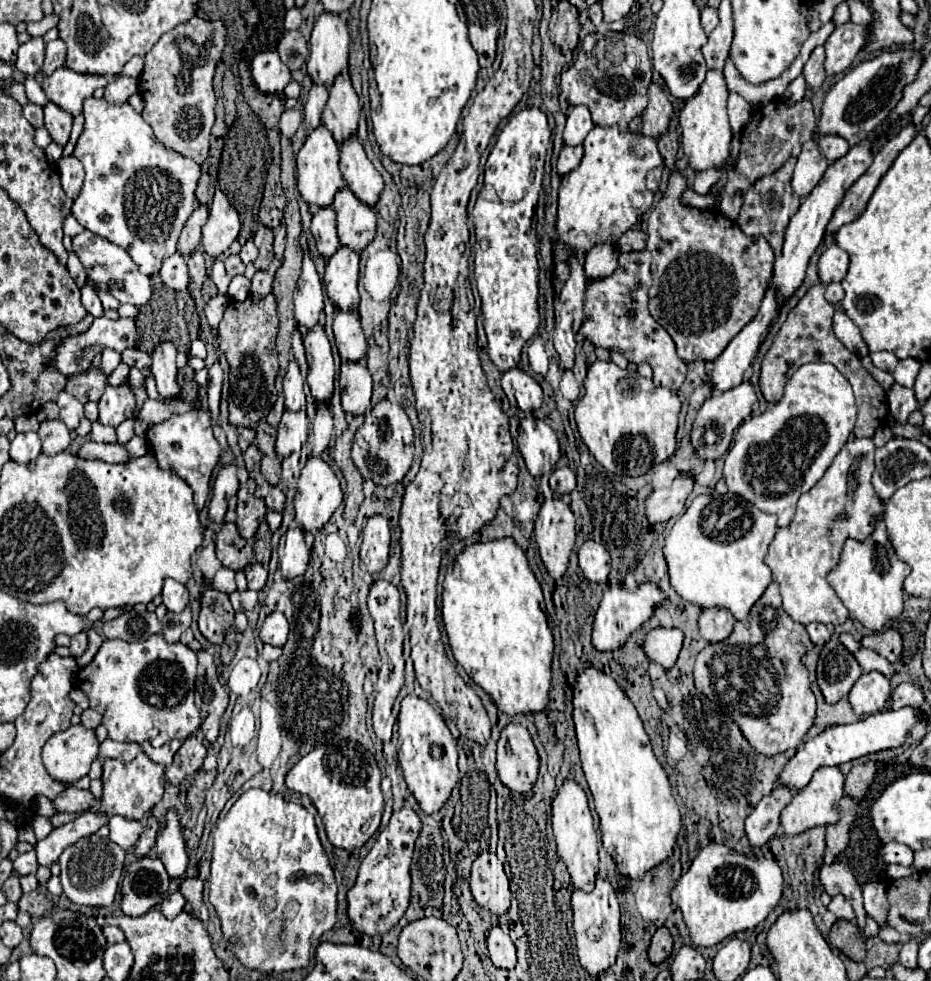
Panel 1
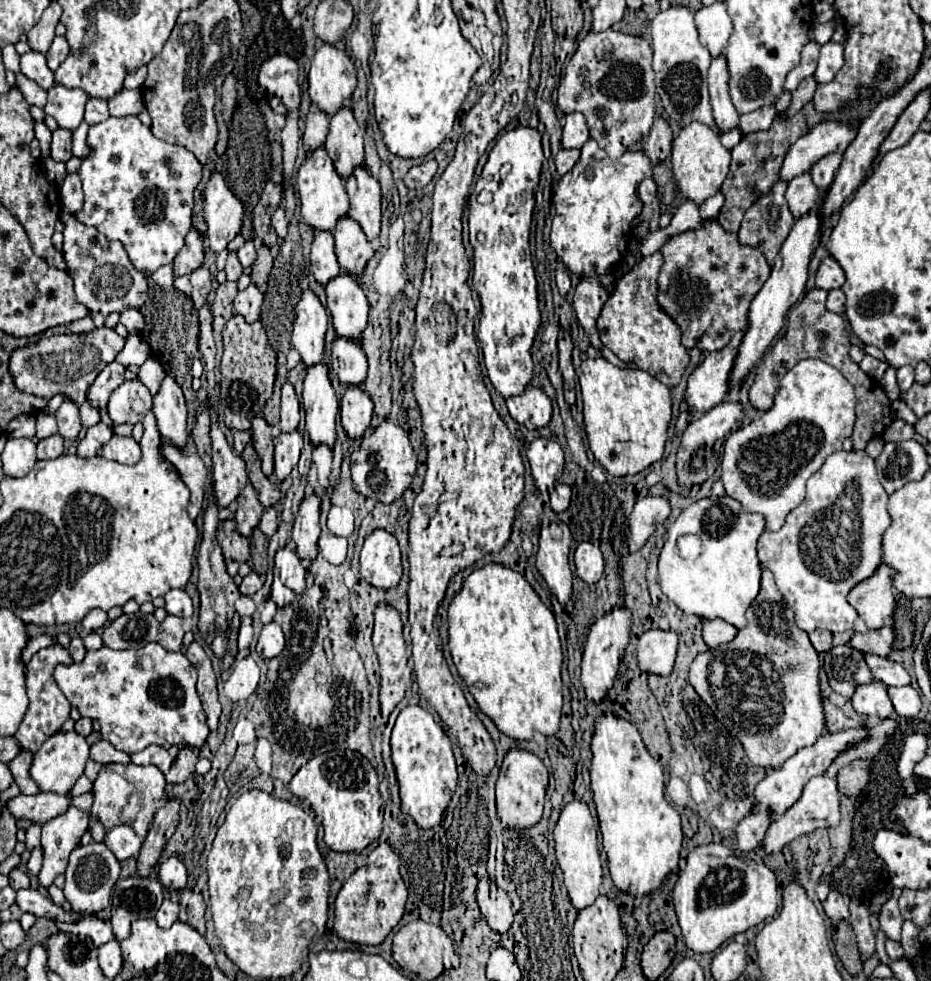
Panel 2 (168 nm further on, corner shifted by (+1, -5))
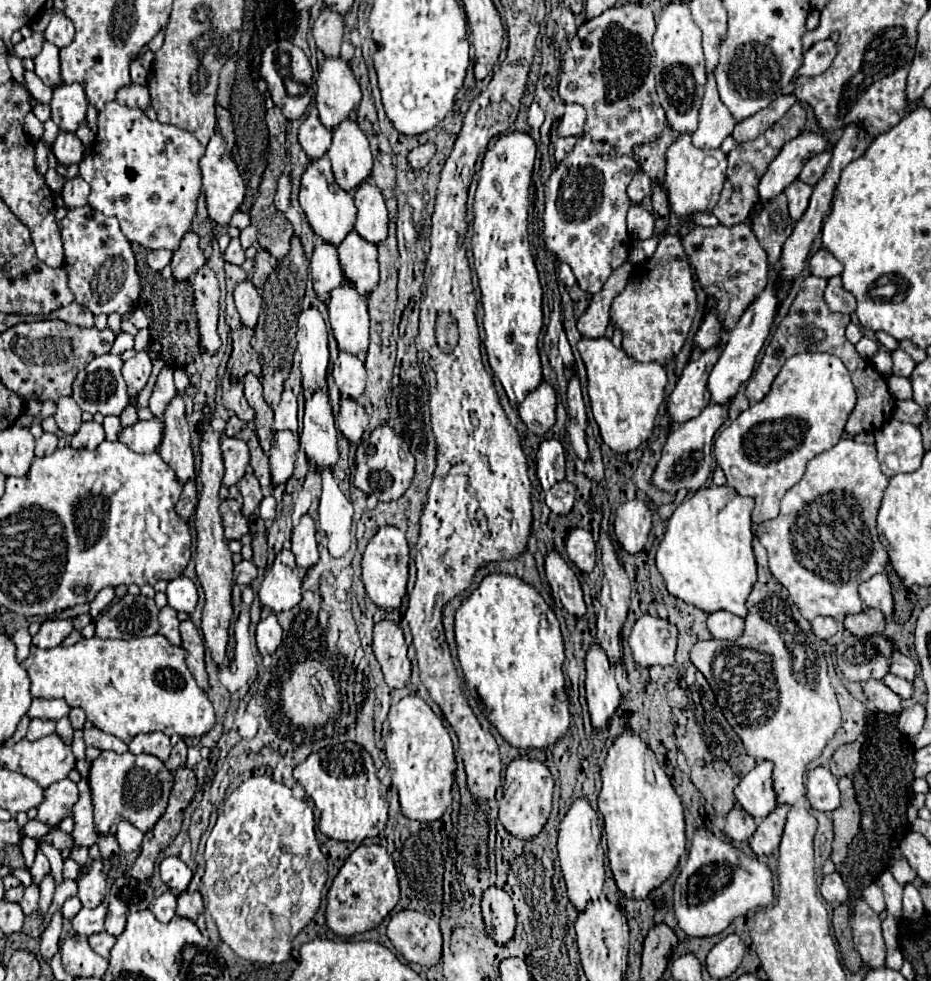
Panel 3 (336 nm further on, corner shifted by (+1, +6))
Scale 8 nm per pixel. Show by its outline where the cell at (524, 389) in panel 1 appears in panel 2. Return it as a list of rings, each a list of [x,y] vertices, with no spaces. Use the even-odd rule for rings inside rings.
[[[531,385],[525,389],[525,393],[509,397],[507,407],[511,417],[529,429],[541,429],[551,421],[551,399],[543,393],[543,389]]]

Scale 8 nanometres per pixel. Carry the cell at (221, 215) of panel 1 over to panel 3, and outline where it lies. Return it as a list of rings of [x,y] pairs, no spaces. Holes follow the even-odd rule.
[[[213,134],[213,138],[207,144],[207,152],[201,158],[201,172],[203,172],[203,192],[207,198],[207,212],[209,218],[213,222],[217,222],[219,226],[227,226],[231,216],[239,210],[239,206],[243,204],[243,196],[245,196],[245,182],[235,166],[235,162],[227,156],[225,152],[225,142],[221,138],[221,134]]]

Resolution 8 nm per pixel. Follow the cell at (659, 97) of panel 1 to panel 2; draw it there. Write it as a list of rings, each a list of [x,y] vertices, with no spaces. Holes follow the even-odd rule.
[[[657,115],[655,125],[653,125],[647,141],[643,143],[643,153],[649,157],[651,165],[657,165],[671,157],[671,143],[673,143],[671,127],[661,115]]]

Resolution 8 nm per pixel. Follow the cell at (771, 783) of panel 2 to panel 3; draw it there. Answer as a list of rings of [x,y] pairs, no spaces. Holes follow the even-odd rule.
[[[761,762],[755,766],[735,788],[735,800],[753,818],[765,818],[777,808],[777,794],[771,780],[773,762]]]

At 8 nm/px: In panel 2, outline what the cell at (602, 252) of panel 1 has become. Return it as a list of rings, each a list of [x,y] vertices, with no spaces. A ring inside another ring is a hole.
[[[613,275],[607,277],[595,277],[595,279],[583,279],[577,289],[575,289],[575,297],[573,297],[573,309],[577,313],[577,321],[579,325],[585,329],[589,341],[593,347],[601,349],[601,341],[599,341],[599,333],[595,327],[595,321],[601,313],[601,307],[607,301],[607,287],[613,283]]]

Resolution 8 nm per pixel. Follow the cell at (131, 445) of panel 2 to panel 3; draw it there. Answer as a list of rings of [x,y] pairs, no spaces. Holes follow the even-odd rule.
[[[137,422],[133,426],[125,426],[119,432],[119,442],[123,442],[133,452],[155,452],[161,444],[161,422]]]

